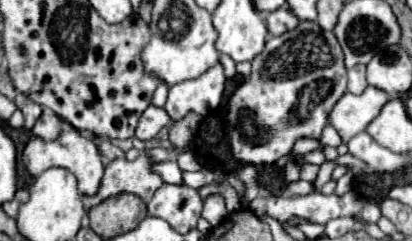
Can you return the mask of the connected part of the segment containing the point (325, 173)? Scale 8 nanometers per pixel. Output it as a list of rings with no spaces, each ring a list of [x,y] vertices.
[[[326,160],[322,166],[320,166],[320,172],[318,172],[318,178],[316,178],[316,182],[314,182],[314,186],[320,190],[322,188],[322,184],[324,182],[328,182],[330,178],[332,178],[332,170],[336,168],[336,162],[334,160]]]

